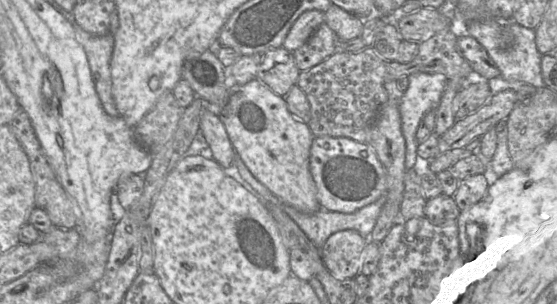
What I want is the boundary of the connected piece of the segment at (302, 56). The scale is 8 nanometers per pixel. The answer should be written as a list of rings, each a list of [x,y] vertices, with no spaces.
[[[323,22],[309,39],[293,52],[300,72],[308,71],[337,52],[335,33]]]

